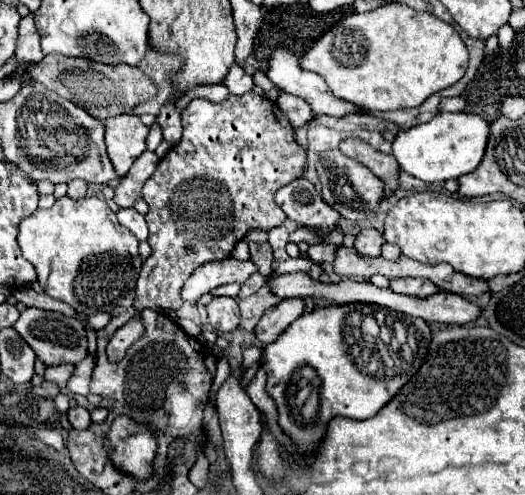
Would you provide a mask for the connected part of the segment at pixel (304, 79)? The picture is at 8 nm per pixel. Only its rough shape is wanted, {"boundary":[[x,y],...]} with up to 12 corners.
{"boundary":[[278,48],[268,78],[306,100],[316,116],[362,114],[366,108],[340,100],[326,80],[298,66]]}

